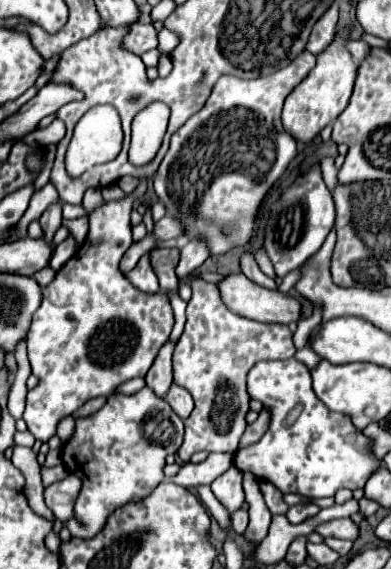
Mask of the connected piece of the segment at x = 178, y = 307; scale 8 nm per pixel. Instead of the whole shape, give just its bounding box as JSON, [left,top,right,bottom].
[169,294,187,342]

